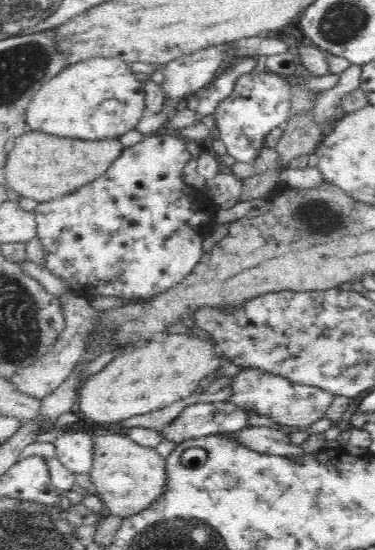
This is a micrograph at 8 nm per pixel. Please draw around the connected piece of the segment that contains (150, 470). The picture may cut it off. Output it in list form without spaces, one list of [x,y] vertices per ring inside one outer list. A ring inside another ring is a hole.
[[[99,432],[94,439],[92,467],[88,473],[96,488],[95,494],[105,502],[111,514],[130,517],[160,497],[167,480],[166,459],[155,448],[141,446],[125,433]]]

